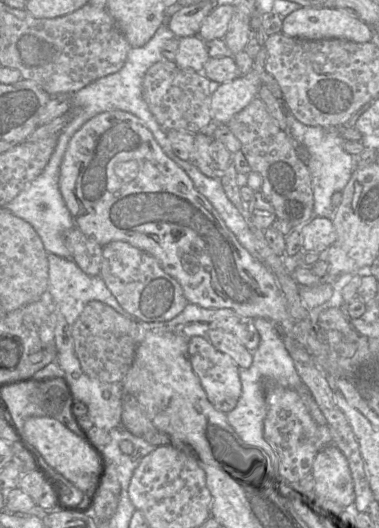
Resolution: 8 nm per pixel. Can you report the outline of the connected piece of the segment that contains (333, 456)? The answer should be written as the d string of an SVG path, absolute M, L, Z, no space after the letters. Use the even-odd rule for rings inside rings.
M331 444L319 451L312 472L318 478L318 490L322 496L355 507L356 493L348 460L336 445Z

